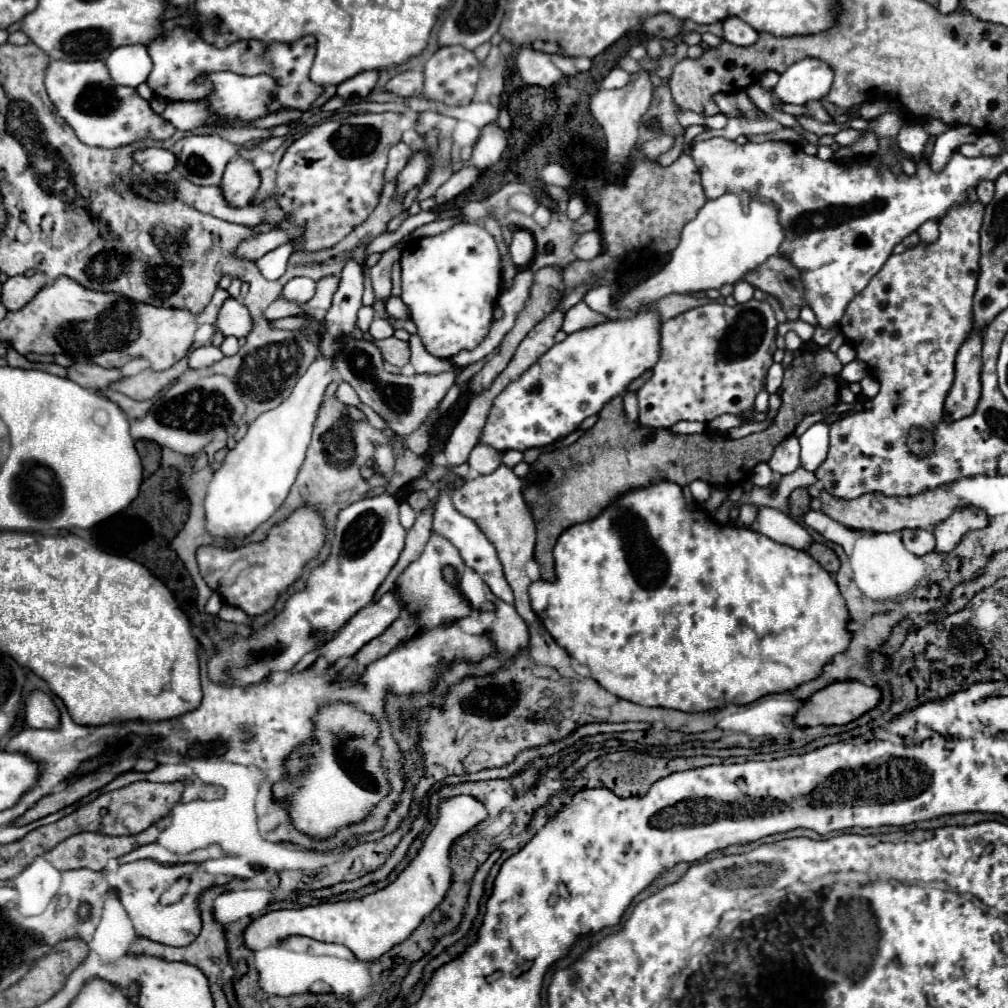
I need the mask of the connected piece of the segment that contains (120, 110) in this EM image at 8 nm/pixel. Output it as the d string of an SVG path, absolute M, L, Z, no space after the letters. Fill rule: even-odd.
M50 61L46 69L46 91L58 115L76 131L78 139L90 147L122 147L132 141L152 137L168 139L174 125L156 115L136 89L112 85L102 61Z

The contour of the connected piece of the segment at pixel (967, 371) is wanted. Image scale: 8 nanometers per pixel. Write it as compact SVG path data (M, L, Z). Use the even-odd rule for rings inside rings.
M974 331L958 351L956 379L944 403L944 421L958 421L974 413L980 399L982 337Z

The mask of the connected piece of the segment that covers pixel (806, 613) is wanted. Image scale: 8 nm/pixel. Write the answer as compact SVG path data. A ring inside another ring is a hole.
M660 481L656 485L648 485L648 487L636 487L636 489L630 489L622 495L618 495L598 517L594 517L592 521L586 521L586 523L578 523L578 525L572 525L568 527L556 541L554 545L554 561L556 561L556 579L550 583L550 581L532 581L532 585L528 587L528 595L530 595L530 603L532 603L532 611L540 617L540 621L544 623L544 627L548 629L548 633L552 633L554 641L568 651L568 655L572 655L580 665L588 665L590 669L590 677L604 689L608 689L612 695L620 697L620 699L626 699L626 701L632 701L632 703L638 703L638 705L644 705L644 707L668 707L668 709L678 709L678 711L708 711L708 709L714 709L714 707L726 707L726 705L746 705L746 703L752 703L756 699L760 699L762 695L768 695L768 693L782 693L782 691L792 691L794 687L798 687L800 683L806 683L814 677L820 675L822 667L832 661L832 657L836 653L842 653L846 651L848 643L850 643L850 633L846 629L846 623L848 623L848 609L846 609L846 603L838 591L838 585L834 583L832 575L828 571L824 571L806 551L798 551L798 549L792 549L788 545L780 545L768 537L764 537L762 533L756 533L752 529L740 529L740 527L730 527L730 525L718 525L714 523L706 511L702 511L700 507L688 511L686 507L686 499L684 499L684 493L682 493L682 487L672 483L672 481Z

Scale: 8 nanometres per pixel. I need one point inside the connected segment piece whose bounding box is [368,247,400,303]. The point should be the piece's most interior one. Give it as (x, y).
(380, 273)

